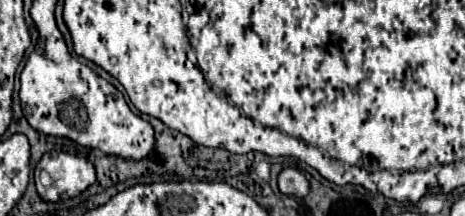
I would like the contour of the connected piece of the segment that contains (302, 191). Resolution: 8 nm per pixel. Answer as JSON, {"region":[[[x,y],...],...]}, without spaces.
{"region":[[[292,167],[282,169],[282,173],[278,175],[278,187],[284,195],[292,195],[292,197],[306,197],[310,189],[306,177]]]}

